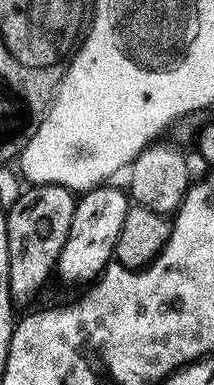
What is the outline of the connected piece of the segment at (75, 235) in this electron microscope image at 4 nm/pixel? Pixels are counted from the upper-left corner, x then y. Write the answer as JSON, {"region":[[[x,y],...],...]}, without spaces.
{"region":[[[114,185],[87,191],[78,199],[78,208],[72,217],[72,233],[68,233],[56,272],[57,278],[62,278],[66,283],[93,284],[115,262],[114,250],[120,241],[120,233],[124,233],[124,221],[128,221],[132,199],[123,188],[122,192],[120,188],[110,186]]]}

